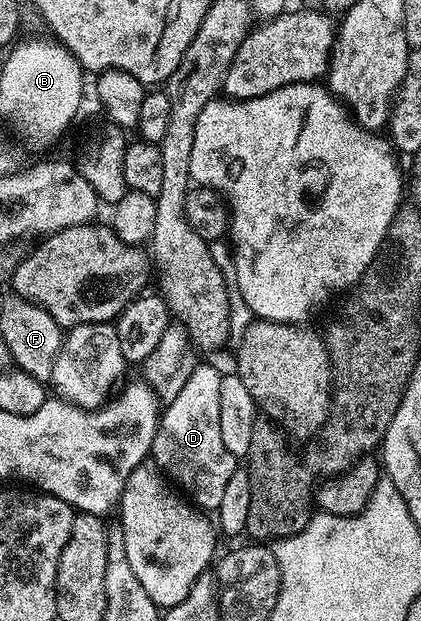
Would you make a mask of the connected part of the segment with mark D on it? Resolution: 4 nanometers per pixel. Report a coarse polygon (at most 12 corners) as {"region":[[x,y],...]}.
{"region":[[197,364],[150,455],[204,512],[238,460],[218,424],[221,371]]}

